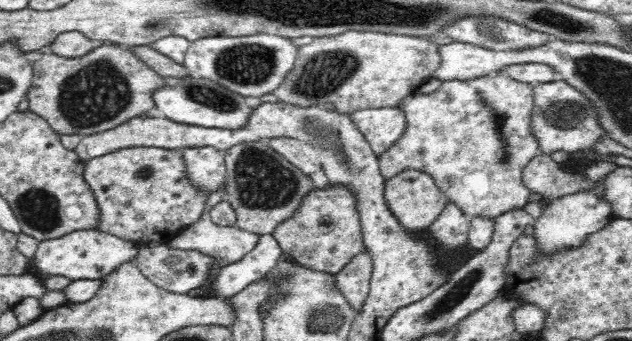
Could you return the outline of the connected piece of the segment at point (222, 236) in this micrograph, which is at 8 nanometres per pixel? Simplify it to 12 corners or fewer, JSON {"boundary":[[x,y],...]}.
{"boundary":[[208,211],[167,244],[230,263],[257,247],[261,235],[218,226]]}

